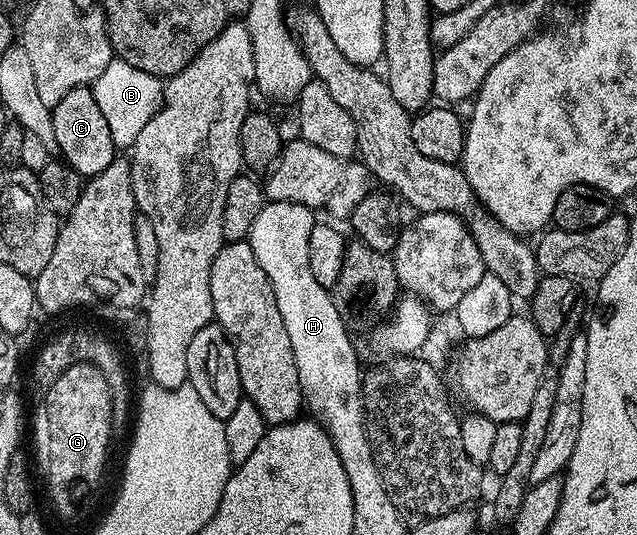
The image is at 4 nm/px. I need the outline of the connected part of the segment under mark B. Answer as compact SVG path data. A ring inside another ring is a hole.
M117 59L104 67L104 75L97 77L92 88L96 104L104 114L104 119L108 119L108 131L112 131L112 139L118 147L133 146L136 135L140 135L140 131L148 124L148 119L156 115L164 96L163 78L148 71L140 71L140 67L132 67L132 63Z

